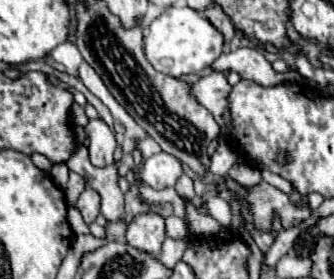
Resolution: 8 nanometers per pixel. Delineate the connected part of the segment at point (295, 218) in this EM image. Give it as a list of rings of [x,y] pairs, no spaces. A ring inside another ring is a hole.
[[[261,180],[253,188],[245,188],[245,196],[241,200],[247,204],[253,216],[253,226],[261,232],[271,230],[275,216],[281,220],[281,226],[285,230],[291,226],[299,226],[311,216],[311,208],[307,202],[293,202],[289,194],[267,184],[265,180]]]

